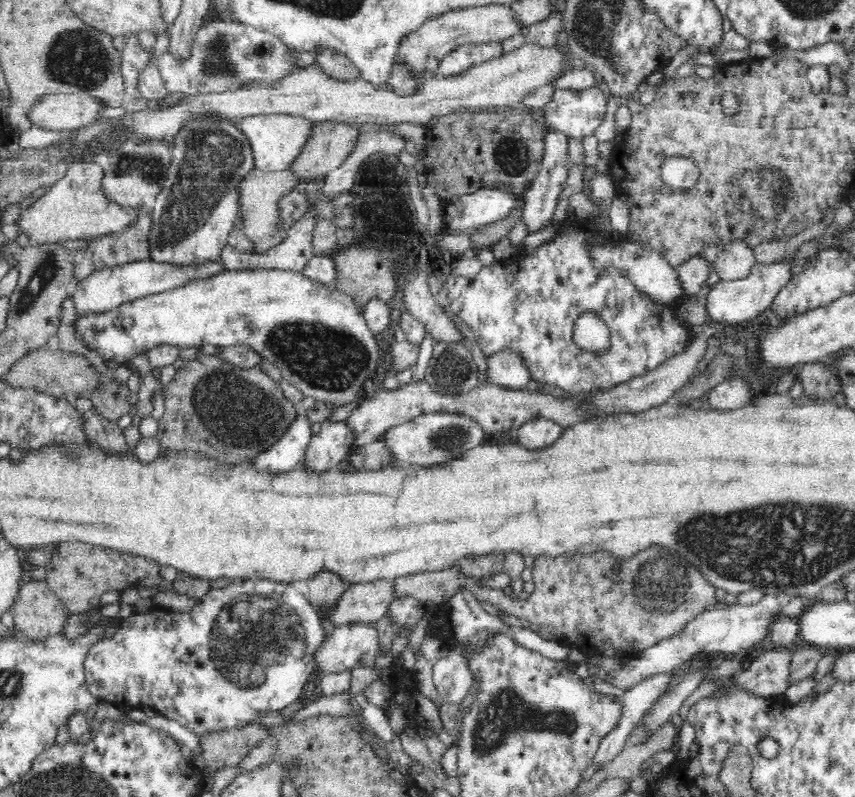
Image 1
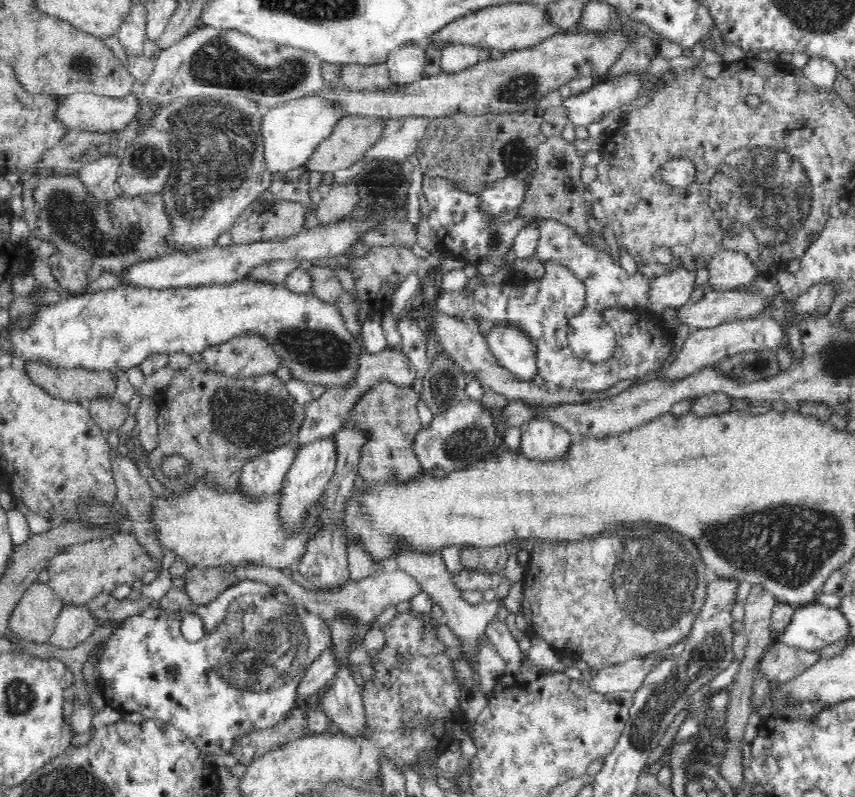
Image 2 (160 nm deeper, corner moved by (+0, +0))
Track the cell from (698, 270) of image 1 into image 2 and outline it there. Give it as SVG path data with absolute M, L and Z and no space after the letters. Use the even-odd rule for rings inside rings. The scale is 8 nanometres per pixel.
M678 267L666 275L657 275L653 280L650 304L645 310L662 319L668 308L679 309L689 303L690 294L696 289L694 269Z

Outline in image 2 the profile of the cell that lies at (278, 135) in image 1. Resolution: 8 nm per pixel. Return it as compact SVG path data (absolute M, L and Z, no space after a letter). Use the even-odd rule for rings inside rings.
M317 95L292 99L279 107L266 109L262 113L259 124L266 169L272 174L287 173L303 167L318 144L332 134L333 126L340 117L344 116L341 116L337 110L333 110L323 98Z

